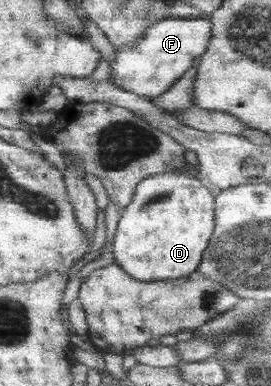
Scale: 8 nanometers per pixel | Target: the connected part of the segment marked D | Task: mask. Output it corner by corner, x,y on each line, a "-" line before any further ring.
198,173
155,174
141,182
134,202
122,214
113,244
116,262
143,282
170,281
190,277
201,269
217,229
217,196
210,192
210,185

